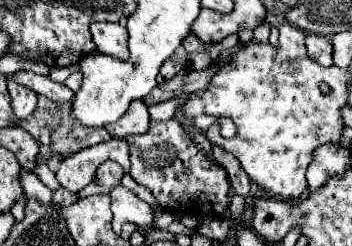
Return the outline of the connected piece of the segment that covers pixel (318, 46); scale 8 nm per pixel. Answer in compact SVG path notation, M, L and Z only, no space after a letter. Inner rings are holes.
M308 35L306 37L306 49L308 49L308 55L312 59L316 59L316 63L320 63L324 67L334 65L334 61L332 61L332 41L328 37Z

